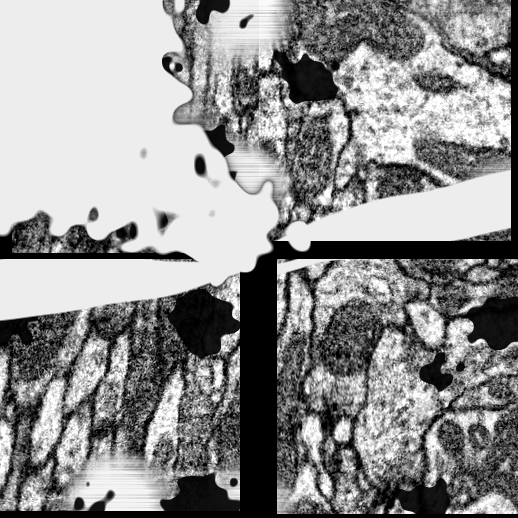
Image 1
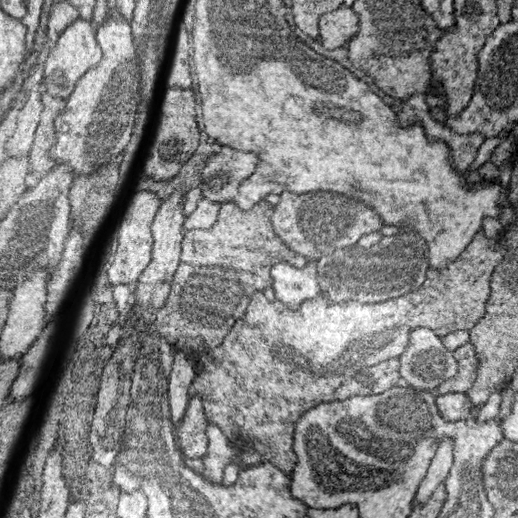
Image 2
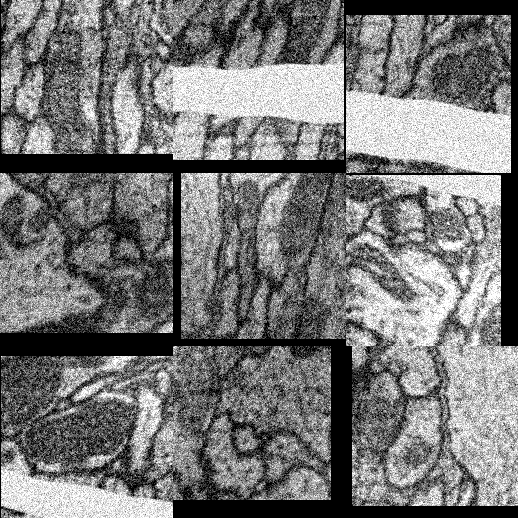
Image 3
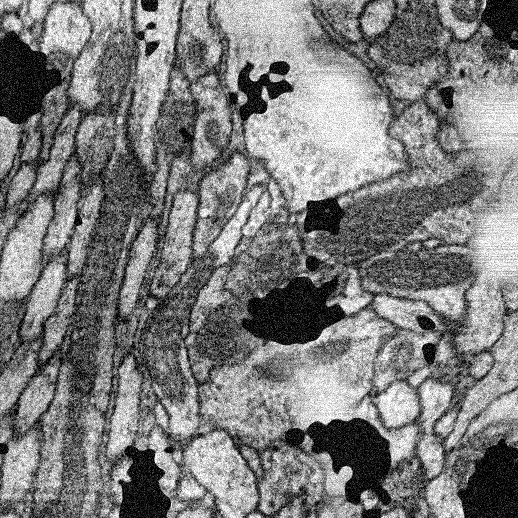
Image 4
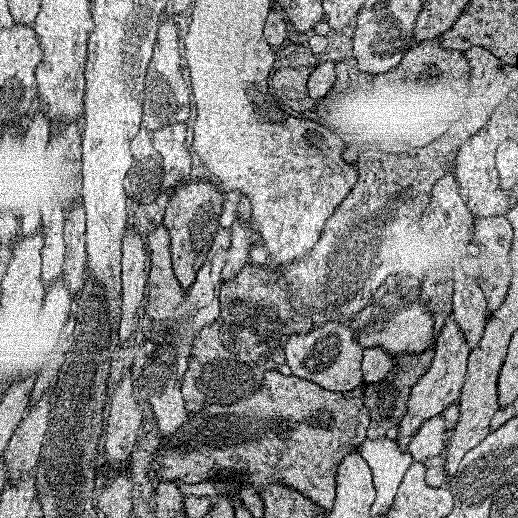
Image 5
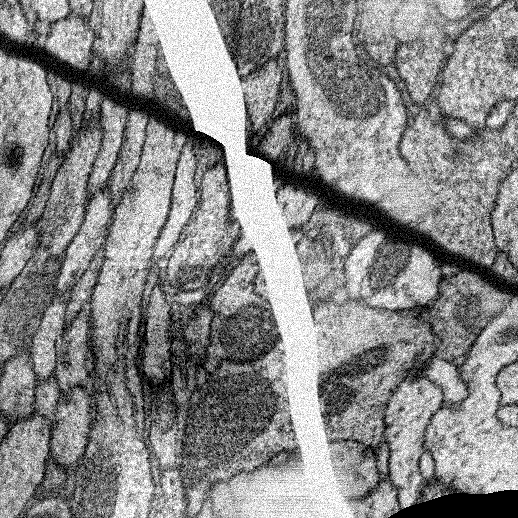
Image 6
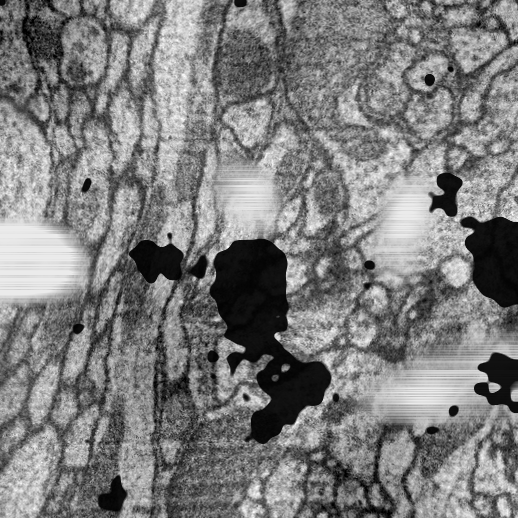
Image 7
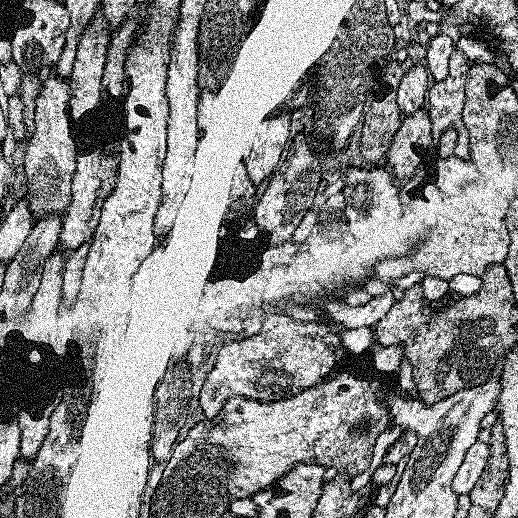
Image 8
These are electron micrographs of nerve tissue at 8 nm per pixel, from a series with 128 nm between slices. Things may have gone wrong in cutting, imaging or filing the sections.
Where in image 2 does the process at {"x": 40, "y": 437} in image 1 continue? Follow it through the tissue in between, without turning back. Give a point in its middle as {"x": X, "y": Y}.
{"x": 27, "y": 308}

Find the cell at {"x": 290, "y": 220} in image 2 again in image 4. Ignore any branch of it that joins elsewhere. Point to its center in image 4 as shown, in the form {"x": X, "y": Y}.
{"x": 434, "y": 206}

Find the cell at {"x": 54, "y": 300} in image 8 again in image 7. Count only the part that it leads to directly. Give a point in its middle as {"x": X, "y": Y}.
{"x": 83, "y": 340}

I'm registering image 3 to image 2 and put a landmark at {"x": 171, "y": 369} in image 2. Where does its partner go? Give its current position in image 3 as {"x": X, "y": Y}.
{"x": 221, "y": 390}

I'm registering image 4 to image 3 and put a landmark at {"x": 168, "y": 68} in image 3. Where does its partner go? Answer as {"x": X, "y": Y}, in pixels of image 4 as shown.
{"x": 155, "y": 411}

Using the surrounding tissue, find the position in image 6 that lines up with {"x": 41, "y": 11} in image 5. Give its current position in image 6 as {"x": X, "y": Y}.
{"x": 95, "y": 10}

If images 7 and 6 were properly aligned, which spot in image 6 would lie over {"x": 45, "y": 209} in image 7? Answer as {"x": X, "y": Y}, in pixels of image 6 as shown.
{"x": 32, "y": 186}

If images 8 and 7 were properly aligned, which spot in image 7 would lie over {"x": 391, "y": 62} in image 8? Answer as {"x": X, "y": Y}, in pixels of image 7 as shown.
{"x": 396, "y": 51}

